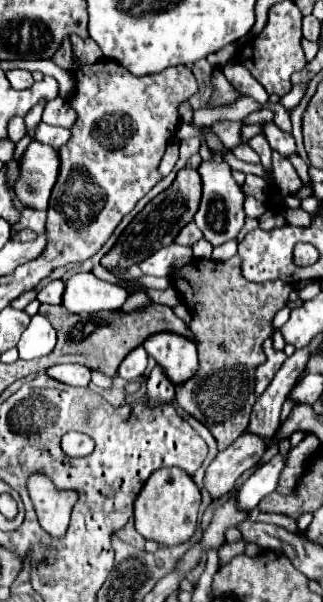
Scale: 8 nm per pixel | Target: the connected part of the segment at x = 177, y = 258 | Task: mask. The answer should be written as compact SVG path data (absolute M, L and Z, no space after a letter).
M169 244L161 250L157 250L155 254L151 254L147 260L143 260L139 264L143 274L151 274L151 276L169 276L169 268L173 266L181 266L187 264L187 260L191 260L191 248L179 246L179 244Z

